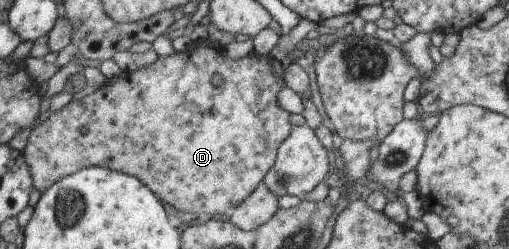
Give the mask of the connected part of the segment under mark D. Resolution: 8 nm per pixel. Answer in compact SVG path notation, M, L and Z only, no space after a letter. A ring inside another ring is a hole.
M205 39L196 40L182 52L177 52L170 56L159 56L153 63L145 65L145 67L140 67L132 72L121 73L119 76L106 81L94 93L50 114L43 123L32 128L29 143L23 151L30 165L35 189L43 193L68 175L91 166L101 166L124 174L129 173L131 177L141 177L141 181L161 201L165 201L176 211L187 211L187 213L195 213L195 215L197 213L203 213L203 215L229 214L262 181L267 170L273 165L277 148L289 135L292 125L287 121L289 114L277 105L277 92L281 86L285 85L282 77L272 70L269 59L249 54L236 61L225 60L218 55L219 51L221 52L221 47L214 42L209 42ZM213 75L220 75L221 77L221 84L217 85L217 87L211 83Z

